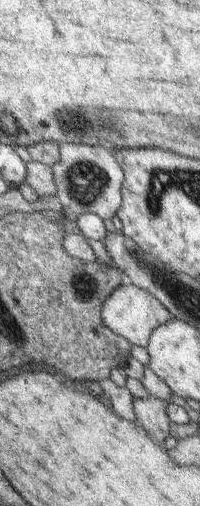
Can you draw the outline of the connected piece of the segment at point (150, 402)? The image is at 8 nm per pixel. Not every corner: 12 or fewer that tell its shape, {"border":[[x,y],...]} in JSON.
{"border":[[132,400],[136,423],[161,447],[170,422],[166,401]]}

